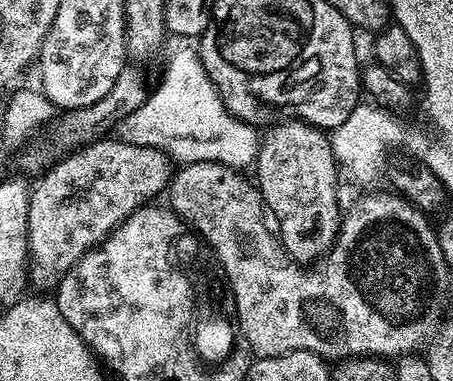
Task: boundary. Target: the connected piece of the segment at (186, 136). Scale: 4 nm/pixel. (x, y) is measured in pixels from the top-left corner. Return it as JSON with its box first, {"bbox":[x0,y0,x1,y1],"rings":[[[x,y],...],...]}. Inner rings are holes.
{"bbox":[129,47,258,170],"rings":[[[195,47],[180,48],[169,58],[156,96],[149,95],[139,111],[129,116],[129,131],[134,139],[155,146],[173,161],[181,160],[179,163],[184,166],[210,162],[213,166],[244,170],[247,164],[249,167],[255,161],[258,153],[257,129],[228,112]]]}

